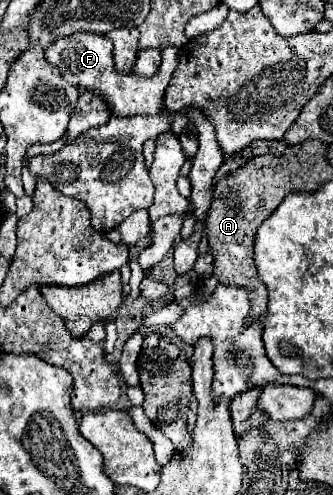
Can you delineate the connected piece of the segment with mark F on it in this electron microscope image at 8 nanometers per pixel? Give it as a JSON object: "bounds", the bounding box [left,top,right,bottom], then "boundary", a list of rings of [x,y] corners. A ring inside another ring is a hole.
{"bounds":[46,32,178,116],"boundary":[[[74,32],[72,36],[60,36],[56,38],[48,48],[46,48],[46,60],[54,66],[58,66],[62,78],[70,84],[76,84],[78,88],[86,88],[90,92],[94,92],[96,96],[104,98],[110,106],[114,116],[138,116],[138,114],[158,114],[164,106],[164,90],[168,88],[172,74],[178,64],[178,50],[175,47],[166,47],[161,51],[161,64],[156,72],[156,76],[152,78],[144,78],[144,76],[136,76],[136,74],[120,74],[114,68],[114,60],[112,60],[112,42],[106,36],[100,34],[92,34],[92,32]]]}

